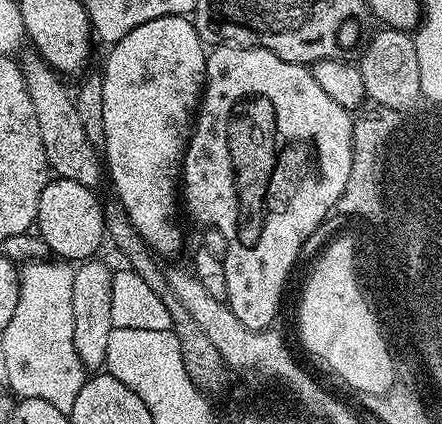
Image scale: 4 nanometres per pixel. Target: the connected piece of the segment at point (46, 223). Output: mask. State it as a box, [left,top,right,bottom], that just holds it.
[35,177,107,263]

